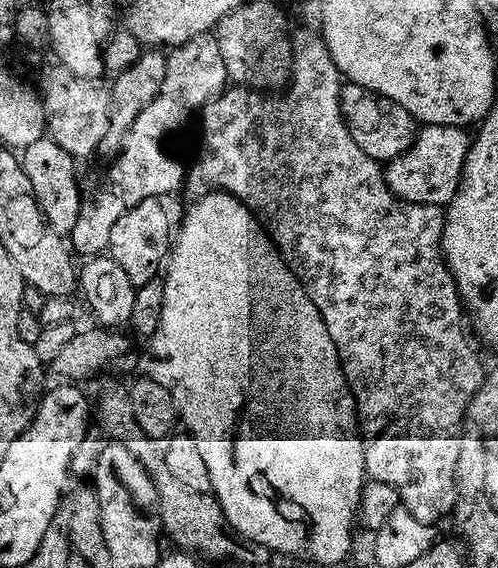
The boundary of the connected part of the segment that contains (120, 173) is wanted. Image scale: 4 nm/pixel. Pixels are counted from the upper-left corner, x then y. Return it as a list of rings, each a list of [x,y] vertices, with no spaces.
[[[214,34],[199,35],[196,39],[185,41],[179,47],[174,48],[167,58],[167,68],[165,69],[165,81],[161,81],[161,89],[141,113],[137,113],[137,121],[129,129],[125,137],[123,146],[119,148],[117,154],[110,160],[111,168],[103,175],[103,184],[95,191],[95,196],[88,198],[81,205],[81,213],[77,217],[77,225],[73,225],[69,236],[70,246],[75,246],[76,256],[90,257],[107,251],[109,245],[109,229],[113,229],[113,224],[119,220],[124,213],[129,213],[137,201],[146,199],[157,199],[167,197],[170,191],[175,191],[184,186],[185,183],[185,163],[179,160],[179,155],[171,151],[171,138],[192,119],[196,113],[202,112],[203,107],[210,99],[218,99],[219,94],[228,86],[227,66],[225,57],[221,51],[221,45]]]

